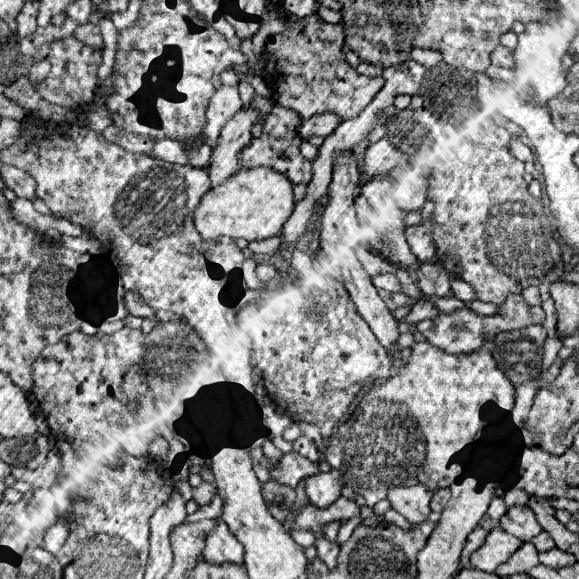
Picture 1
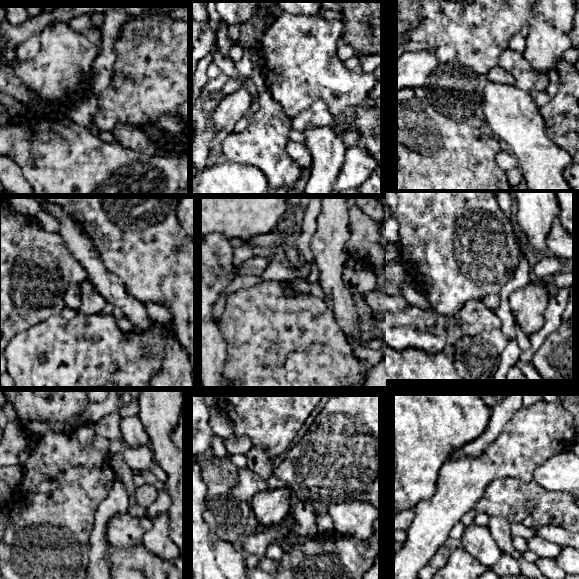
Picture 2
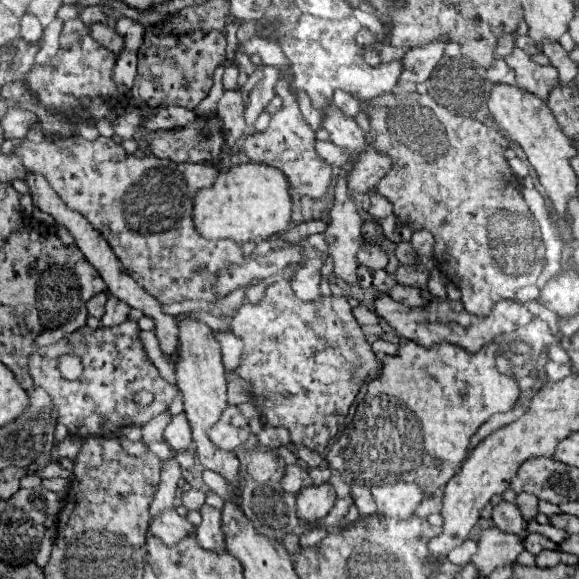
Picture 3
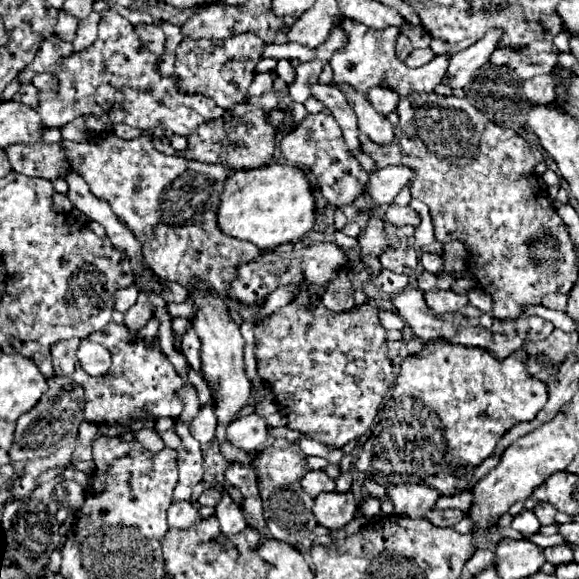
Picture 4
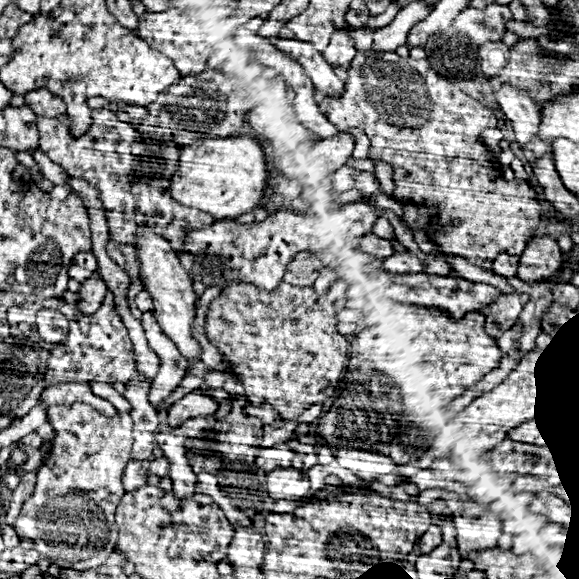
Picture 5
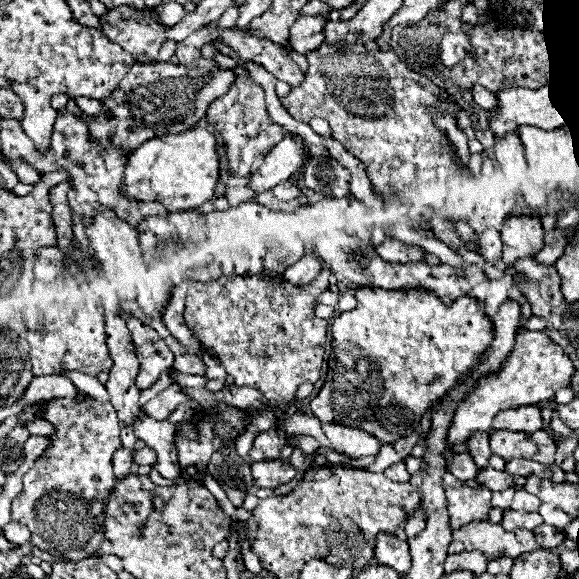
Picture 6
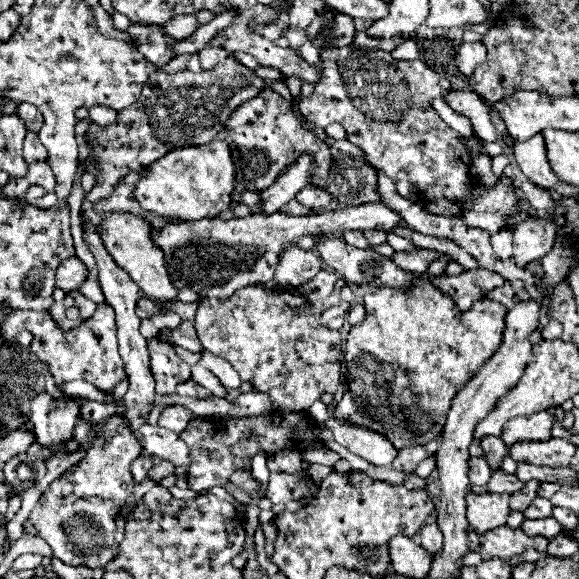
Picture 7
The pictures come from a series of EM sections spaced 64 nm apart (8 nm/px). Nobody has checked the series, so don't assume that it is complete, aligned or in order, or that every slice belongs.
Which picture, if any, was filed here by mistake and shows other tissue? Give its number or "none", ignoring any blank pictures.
none

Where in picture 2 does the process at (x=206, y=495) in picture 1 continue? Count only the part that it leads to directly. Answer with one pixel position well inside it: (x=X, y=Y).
(x=146, y=496)

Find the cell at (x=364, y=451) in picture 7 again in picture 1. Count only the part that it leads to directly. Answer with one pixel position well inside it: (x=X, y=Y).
(x=413, y=503)

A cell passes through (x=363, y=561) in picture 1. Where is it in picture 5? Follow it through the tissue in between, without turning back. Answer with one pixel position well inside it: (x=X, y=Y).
(x=351, y=535)

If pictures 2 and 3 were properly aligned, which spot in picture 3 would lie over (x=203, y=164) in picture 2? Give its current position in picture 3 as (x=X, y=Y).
(x=227, y=168)

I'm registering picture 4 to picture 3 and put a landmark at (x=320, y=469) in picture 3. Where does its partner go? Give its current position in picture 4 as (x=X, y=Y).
(x=341, y=472)

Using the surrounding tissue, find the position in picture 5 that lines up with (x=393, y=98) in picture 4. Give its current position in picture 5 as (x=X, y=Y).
(x=349, y=60)

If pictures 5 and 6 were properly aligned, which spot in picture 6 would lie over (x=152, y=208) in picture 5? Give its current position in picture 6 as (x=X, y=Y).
(x=115, y=202)

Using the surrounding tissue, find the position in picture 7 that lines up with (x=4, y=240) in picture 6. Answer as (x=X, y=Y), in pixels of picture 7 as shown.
(x=29, y=253)

